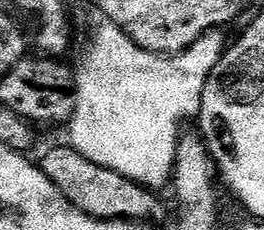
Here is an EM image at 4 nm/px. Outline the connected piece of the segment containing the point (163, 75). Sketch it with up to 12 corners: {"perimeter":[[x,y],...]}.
{"perimeter":[[101,22],[69,147],[151,190],[227,47],[177,54]]}

